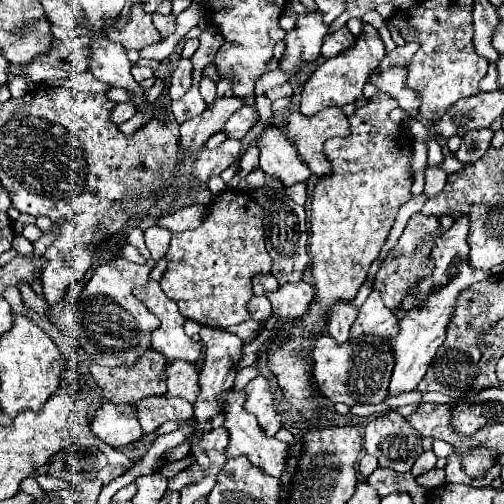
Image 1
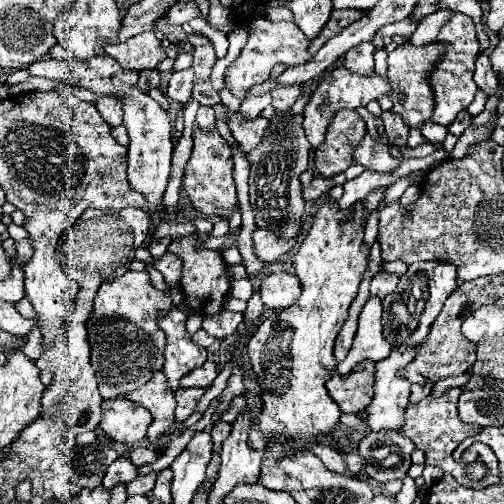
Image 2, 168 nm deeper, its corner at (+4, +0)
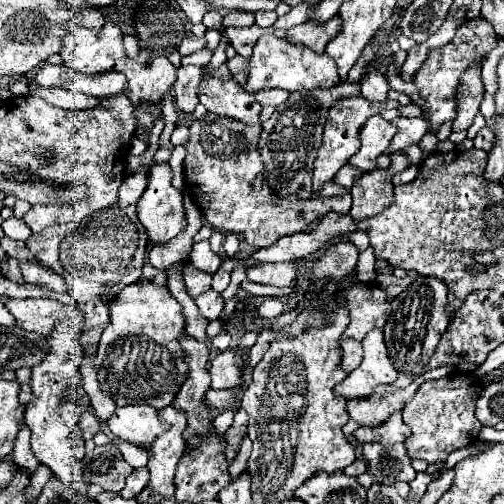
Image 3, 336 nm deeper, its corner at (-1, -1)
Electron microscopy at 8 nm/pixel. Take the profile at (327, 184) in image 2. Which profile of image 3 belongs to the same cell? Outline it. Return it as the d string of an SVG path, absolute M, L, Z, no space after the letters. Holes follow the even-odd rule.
M345 165L345 167L339 169L339 173L333 177L333 181L335 181L337 185L341 185L341 187L351 189L353 183L355 183L361 175L363 175L361 169L355 169L355 167L351 167L351 165Z

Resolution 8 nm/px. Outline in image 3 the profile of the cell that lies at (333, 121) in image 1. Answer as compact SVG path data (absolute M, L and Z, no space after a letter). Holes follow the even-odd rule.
M373 115L367 119L367 123L361 127L359 131L359 139L361 139L361 147L357 151L357 155L353 155L353 159L349 159L349 165L361 169L361 171L371 171L377 169L375 159L389 151L389 143L391 137L395 135L395 129L391 127L389 121L385 121L381 115Z

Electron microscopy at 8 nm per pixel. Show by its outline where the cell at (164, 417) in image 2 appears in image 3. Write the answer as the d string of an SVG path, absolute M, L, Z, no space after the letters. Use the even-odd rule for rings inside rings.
M173 405L159 409L161 421L169 423L169 431L165 435L159 435L149 449L149 487L137 495L137 501L145 501L151 493L163 493L165 497L173 497L173 477L175 477L175 465L181 459L181 453L185 449L185 415L183 411L177 411Z

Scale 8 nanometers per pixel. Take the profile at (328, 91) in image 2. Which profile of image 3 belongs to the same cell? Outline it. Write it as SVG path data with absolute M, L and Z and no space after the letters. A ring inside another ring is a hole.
M361 95L353 97L353 99L339 99L331 109L329 109L329 119L325 121L325 131L323 131L323 141L319 147L319 155L315 159L315 167L313 167L313 189L317 191L325 181L331 181L335 177L335 173L349 161L351 155L357 153L359 149L359 129L361 125L371 117L381 113L383 109L395 109L397 101L385 101L385 103L373 103L373 101L365 101Z

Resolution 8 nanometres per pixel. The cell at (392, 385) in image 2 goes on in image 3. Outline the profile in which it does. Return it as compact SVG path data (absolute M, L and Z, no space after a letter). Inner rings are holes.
M395 411L385 423L379 423L377 427L359 427L353 433L353 437L359 443L377 441L381 445L393 445L393 443L405 441L411 435L411 431L409 431L409 425L403 421L401 415L403 415L401 411Z

